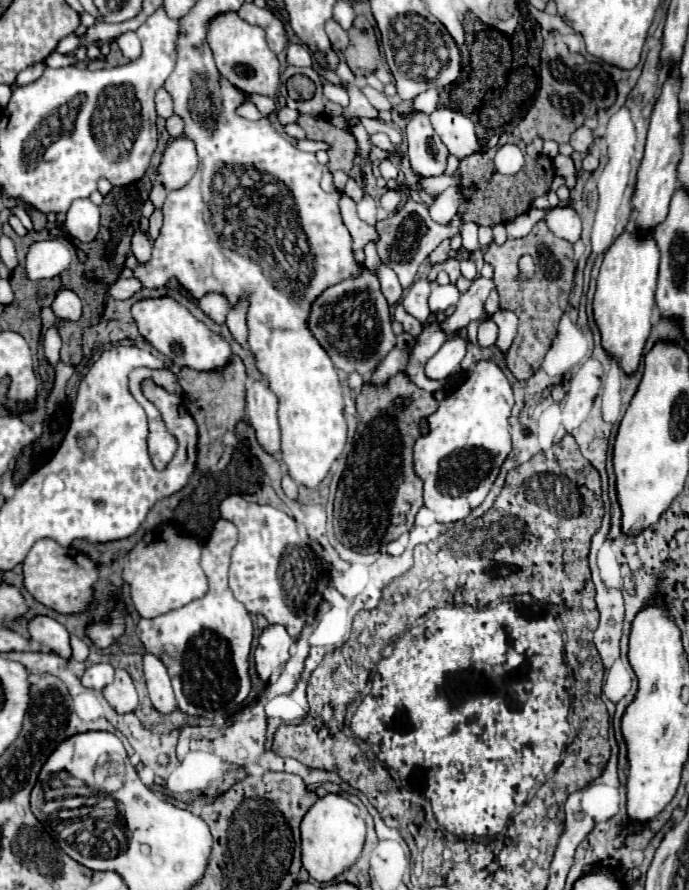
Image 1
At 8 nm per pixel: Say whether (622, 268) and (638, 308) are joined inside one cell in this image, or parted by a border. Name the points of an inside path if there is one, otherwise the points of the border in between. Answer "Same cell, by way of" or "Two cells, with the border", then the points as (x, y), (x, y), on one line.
Same cell, by way of (631, 286)

